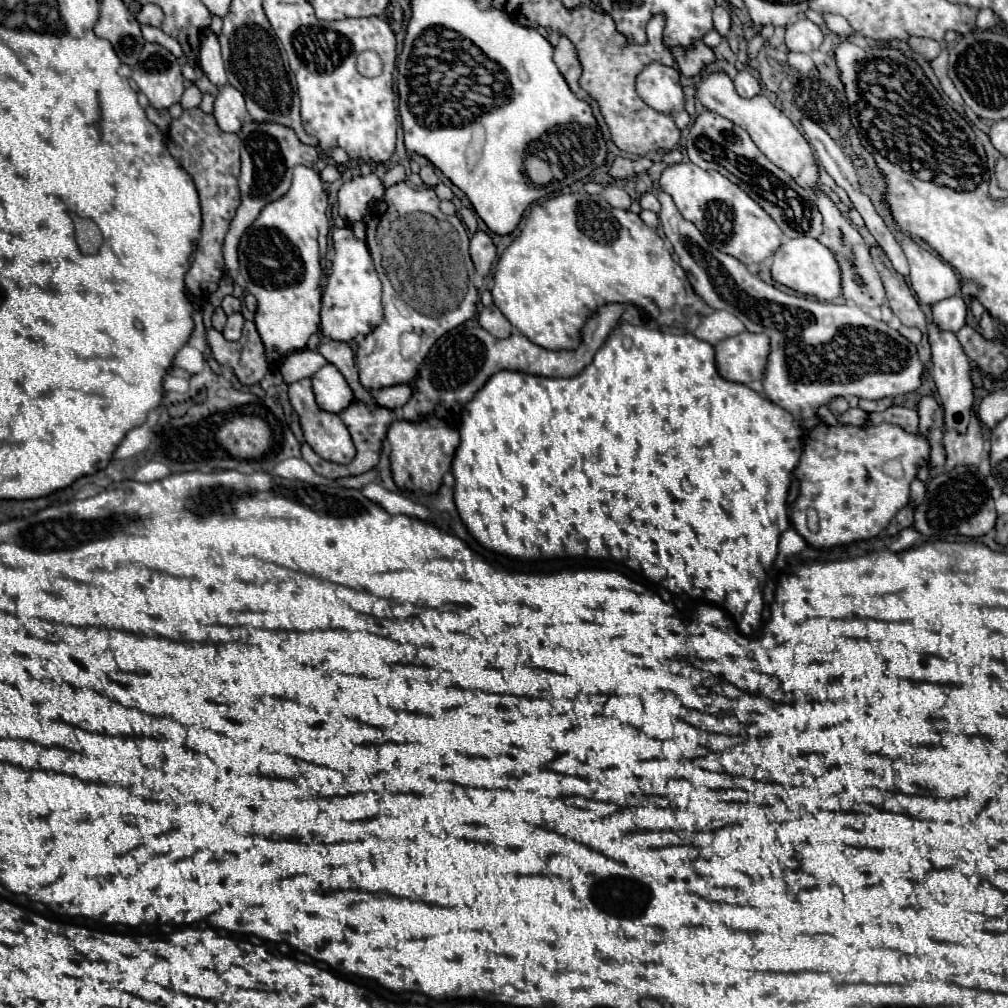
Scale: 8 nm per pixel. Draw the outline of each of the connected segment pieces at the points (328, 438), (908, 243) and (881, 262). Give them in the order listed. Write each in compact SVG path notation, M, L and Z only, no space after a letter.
M300 379L296 383L290 383L288 389L288 397L290 403L294 407L294 411L298 413L300 419L300 427L304 433L306 443L326 461L334 461L334 463L350 463L354 459L354 443L350 441L350 433L346 429L346 425L340 421L340 417L336 413L328 413L322 411L316 403L314 403L314 393L312 393L312 385L310 379Z
M896 231L894 239L906 253L910 265L910 283L922 303L934 305L958 293L958 277L954 269L946 265L946 261L922 249L914 239L910 239L902 231Z
M872 245L870 255L872 255L874 265L880 273L880 279L884 283L888 305L894 311L894 315L898 315L902 325L918 327L922 331L922 335L926 337L926 317L924 317L918 301L914 299L910 287L906 285L904 277L900 273L894 273L894 269L880 245Z

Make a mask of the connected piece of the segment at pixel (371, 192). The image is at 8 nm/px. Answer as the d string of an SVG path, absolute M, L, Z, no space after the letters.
M376 173L354 177L338 191L338 213L346 223L356 223L368 211L372 211L374 201L378 201L382 195L384 187Z

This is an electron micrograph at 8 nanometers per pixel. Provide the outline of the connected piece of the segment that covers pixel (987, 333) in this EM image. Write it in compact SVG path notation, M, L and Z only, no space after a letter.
M984 311L984 313L982 313L982 319L980 319L980 329L982 329L982 335L984 335L986 339L994 339L996 323L992 321L992 317L990 317L990 313L988 313L988 311Z

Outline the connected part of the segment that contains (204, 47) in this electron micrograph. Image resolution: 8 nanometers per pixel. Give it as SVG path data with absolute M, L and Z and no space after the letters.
M206 29L200 39L200 69L206 73L206 77L214 85L226 83L226 71L224 71L224 61L220 55L220 43L218 43L218 37L210 29Z

